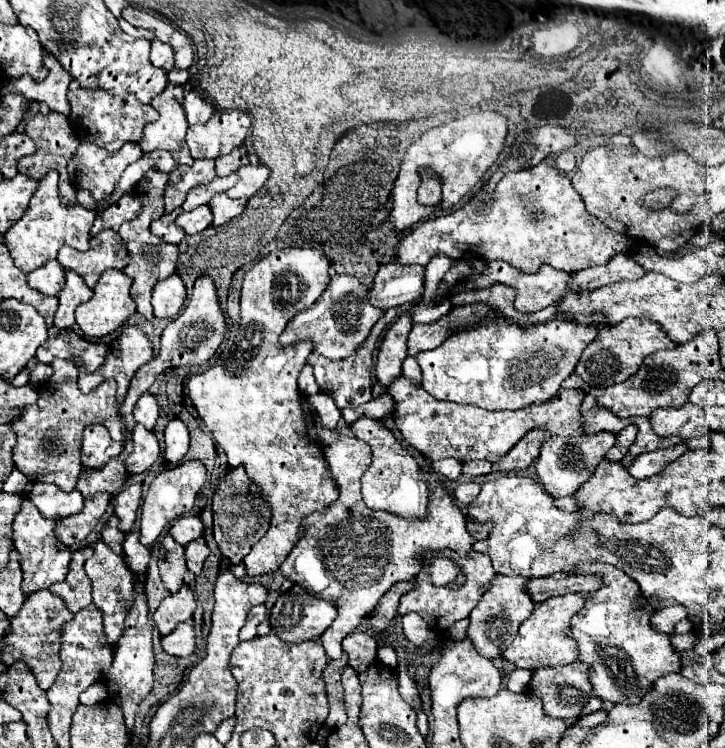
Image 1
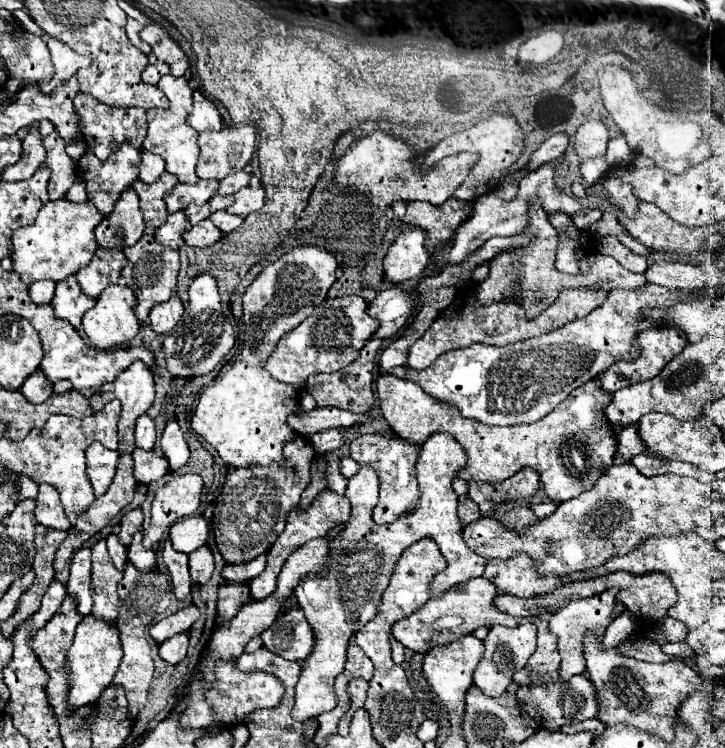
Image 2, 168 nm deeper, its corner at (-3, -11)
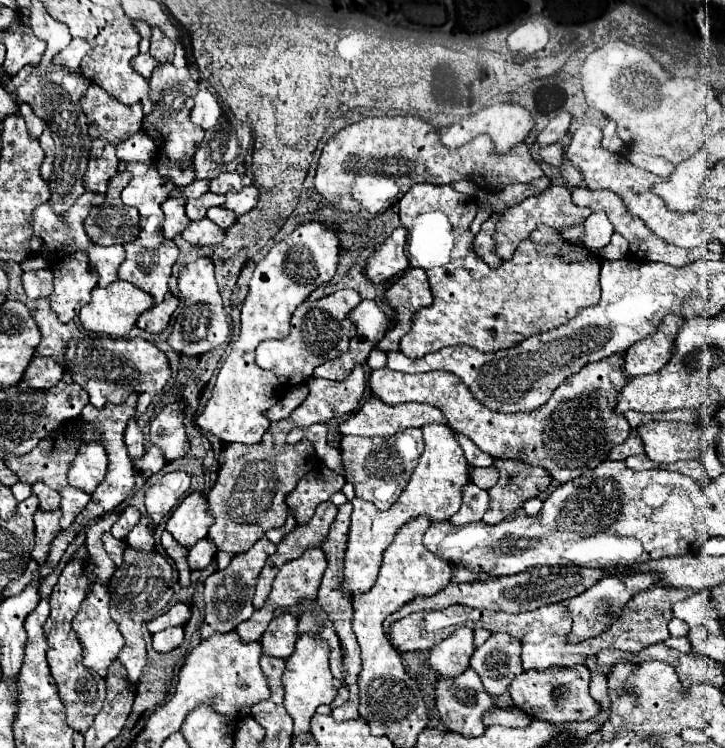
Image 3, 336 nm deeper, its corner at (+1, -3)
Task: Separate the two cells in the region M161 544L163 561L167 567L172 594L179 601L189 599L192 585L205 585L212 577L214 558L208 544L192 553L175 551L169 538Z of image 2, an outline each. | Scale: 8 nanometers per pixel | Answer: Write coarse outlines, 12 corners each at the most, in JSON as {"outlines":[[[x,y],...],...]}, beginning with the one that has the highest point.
{"outlines":[[[169,538],[161,544],[172,594],[189,599],[193,582],[188,554],[175,551]],[[208,544],[188,553],[193,584],[212,577],[214,558]]]}

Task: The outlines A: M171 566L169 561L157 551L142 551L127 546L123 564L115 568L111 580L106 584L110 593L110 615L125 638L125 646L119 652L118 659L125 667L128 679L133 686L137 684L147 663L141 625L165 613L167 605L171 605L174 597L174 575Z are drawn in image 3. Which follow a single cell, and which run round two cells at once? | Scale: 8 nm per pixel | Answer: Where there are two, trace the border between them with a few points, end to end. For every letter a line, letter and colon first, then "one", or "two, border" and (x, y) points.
A: one

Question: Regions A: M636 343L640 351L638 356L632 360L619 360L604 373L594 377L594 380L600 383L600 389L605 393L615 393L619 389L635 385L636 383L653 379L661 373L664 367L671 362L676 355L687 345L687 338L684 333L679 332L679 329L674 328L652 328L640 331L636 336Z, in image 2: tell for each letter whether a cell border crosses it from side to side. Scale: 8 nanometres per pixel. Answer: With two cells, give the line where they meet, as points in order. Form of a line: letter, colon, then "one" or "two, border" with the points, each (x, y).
A: one

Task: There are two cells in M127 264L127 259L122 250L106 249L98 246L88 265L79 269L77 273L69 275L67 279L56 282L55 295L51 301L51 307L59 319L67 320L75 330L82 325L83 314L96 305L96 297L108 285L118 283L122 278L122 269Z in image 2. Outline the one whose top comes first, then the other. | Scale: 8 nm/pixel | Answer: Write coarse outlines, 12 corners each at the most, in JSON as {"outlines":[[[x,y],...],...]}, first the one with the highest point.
{"outlines":[[[98,246],[74,273],[88,297],[118,283],[127,259],[122,250]],[[73,274],[56,282],[50,304],[77,330],[96,298],[83,293]]]}

